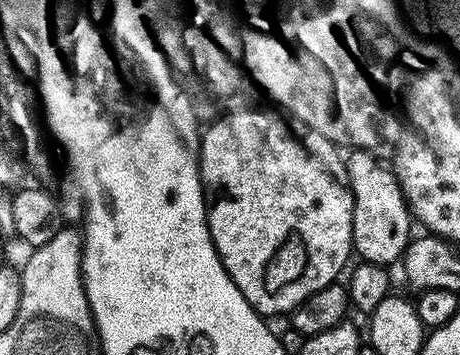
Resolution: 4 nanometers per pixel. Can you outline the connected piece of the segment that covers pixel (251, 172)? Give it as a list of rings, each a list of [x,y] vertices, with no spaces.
[[[237,110],[229,114],[222,114],[215,122],[201,133],[198,145],[198,179],[201,187],[214,191],[214,205],[209,205],[206,215],[206,229],[210,232],[210,240],[214,244],[214,250],[224,270],[232,278],[232,282],[244,294],[246,301],[251,308],[263,318],[278,316],[281,312],[285,314],[293,313],[294,309],[300,307],[304,301],[312,294],[324,290],[324,286],[335,283],[343,275],[347,267],[346,259],[352,256],[351,236],[352,236],[352,214],[353,196],[347,184],[346,162],[343,153],[328,138],[315,135],[307,142],[306,148],[290,133],[290,128],[281,120],[283,117],[277,111],[274,112],[244,112]]]

